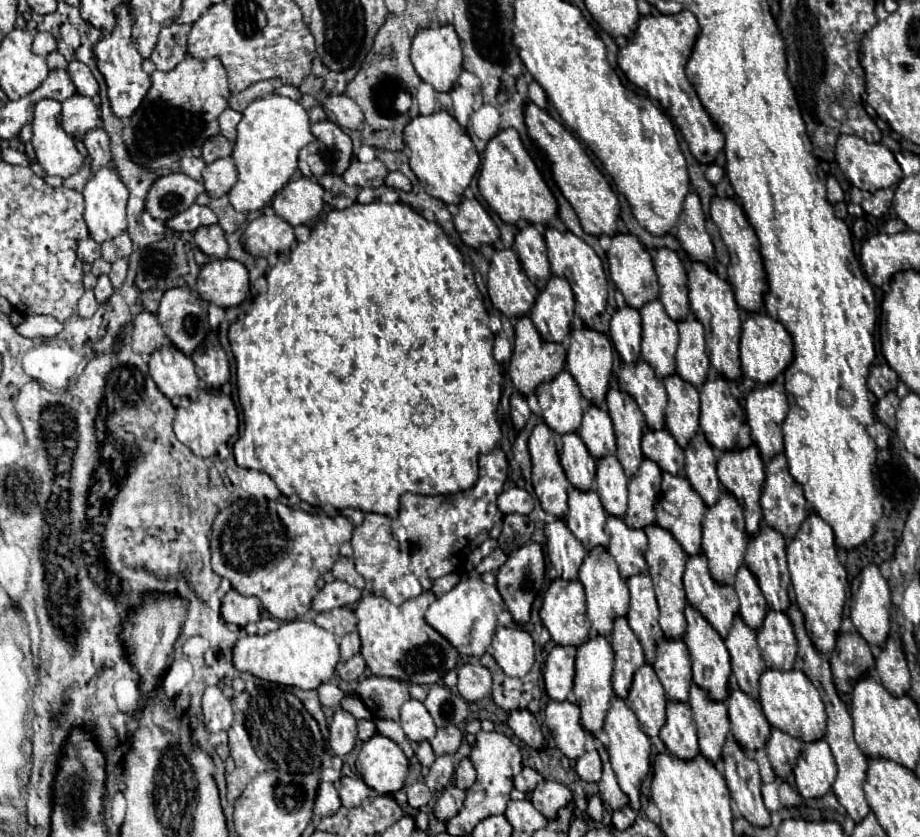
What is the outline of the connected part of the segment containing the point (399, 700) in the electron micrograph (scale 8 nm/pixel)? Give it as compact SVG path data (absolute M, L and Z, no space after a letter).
M366 677L358 681L356 695L368 707L374 719L398 721L398 711L410 699L408 685L390 677Z

